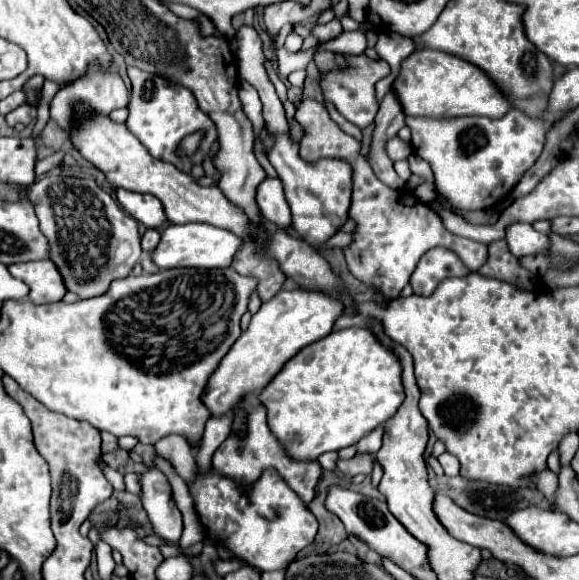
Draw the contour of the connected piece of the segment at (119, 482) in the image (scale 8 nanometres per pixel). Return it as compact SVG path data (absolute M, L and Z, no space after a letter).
M101 458L99 461L99 466L103 470L105 477L112 484L115 490L119 490L119 492L125 492L125 482L123 482L123 476L117 472L117 470L113 470L104 460Z

